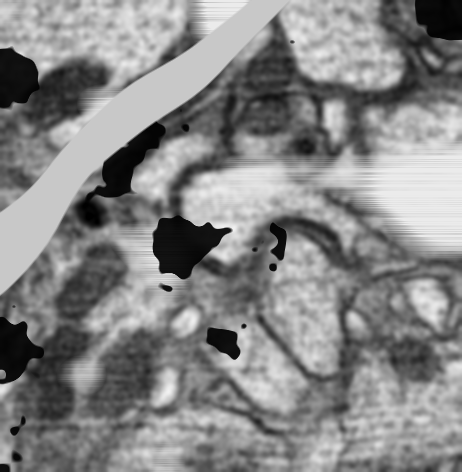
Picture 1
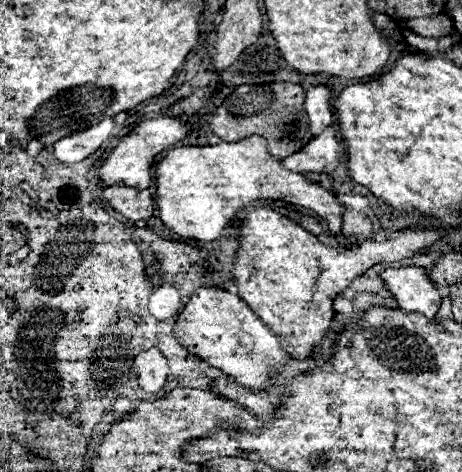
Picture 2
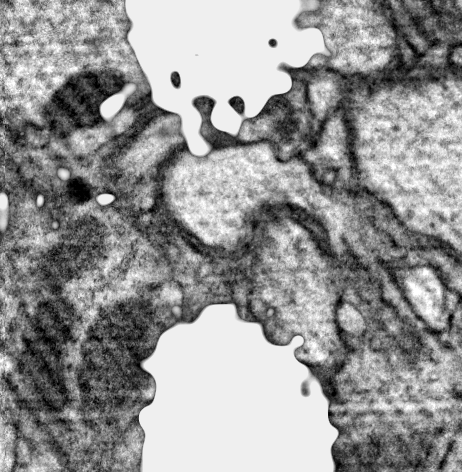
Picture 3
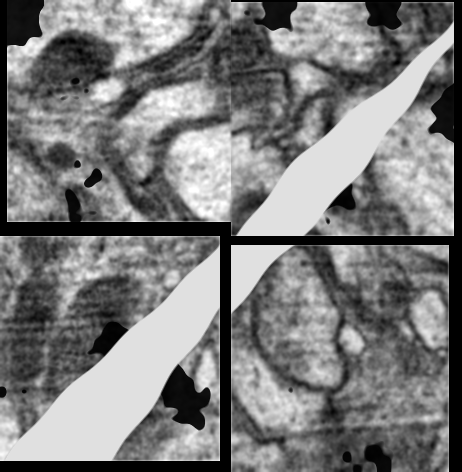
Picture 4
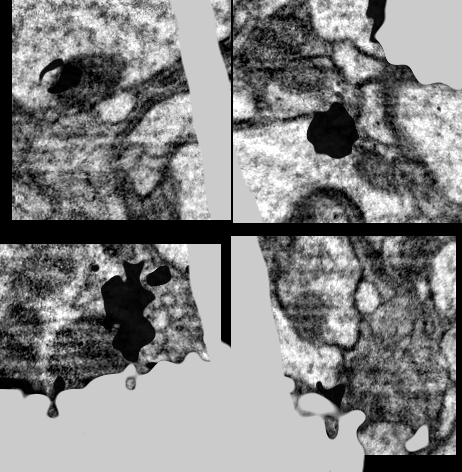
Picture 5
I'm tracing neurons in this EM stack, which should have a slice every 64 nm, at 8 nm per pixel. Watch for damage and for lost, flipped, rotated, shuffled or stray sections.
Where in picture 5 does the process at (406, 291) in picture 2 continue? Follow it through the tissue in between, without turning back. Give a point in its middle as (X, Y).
(450, 273)

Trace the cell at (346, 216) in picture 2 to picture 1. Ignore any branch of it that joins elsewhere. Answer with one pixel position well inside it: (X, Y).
(371, 246)

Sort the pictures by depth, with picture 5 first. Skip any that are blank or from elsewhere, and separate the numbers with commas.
5, 4, 3, 1, 2

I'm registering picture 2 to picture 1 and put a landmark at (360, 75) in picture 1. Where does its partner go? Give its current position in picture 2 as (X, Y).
(347, 60)

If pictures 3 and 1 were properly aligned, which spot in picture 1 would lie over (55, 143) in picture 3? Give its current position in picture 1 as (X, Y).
(45, 131)

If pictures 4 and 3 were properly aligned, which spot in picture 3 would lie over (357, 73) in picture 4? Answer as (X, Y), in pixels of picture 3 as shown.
(375, 79)

